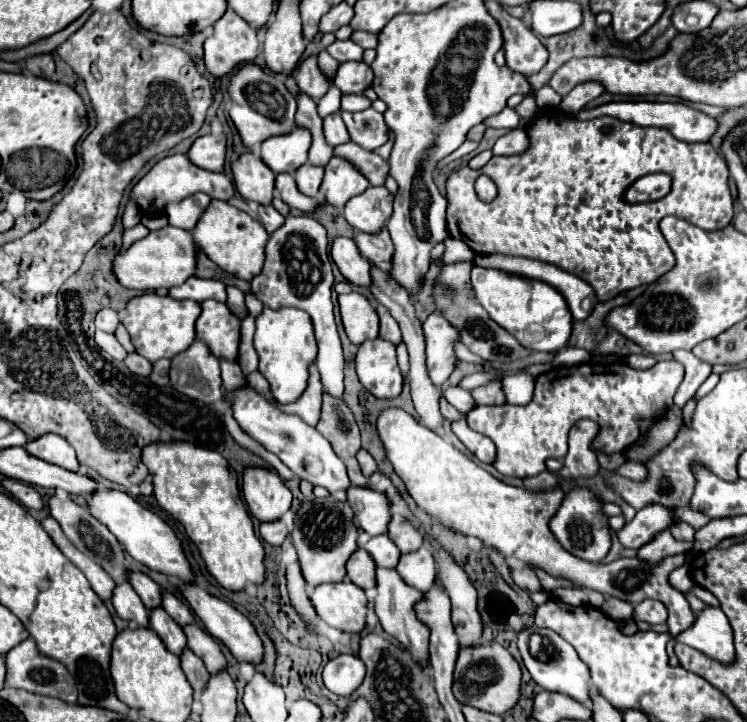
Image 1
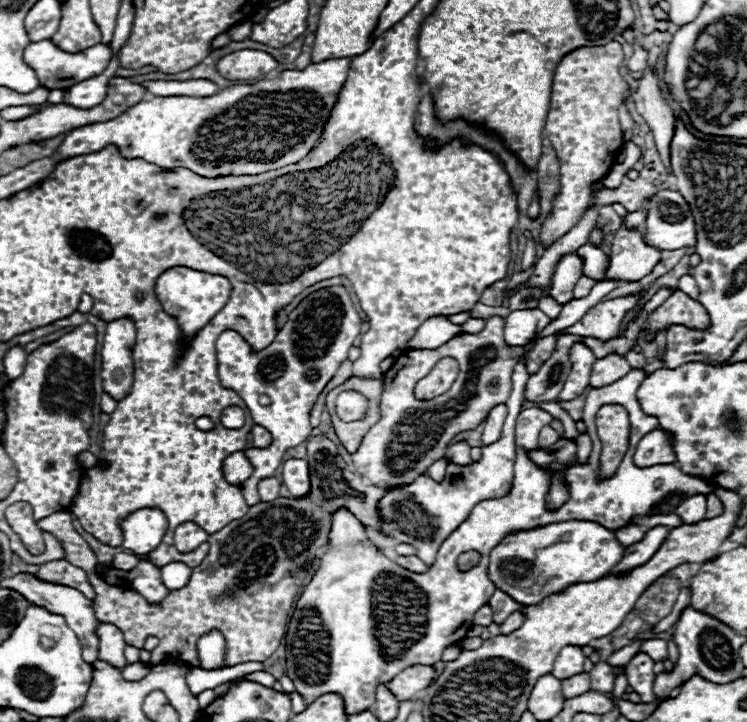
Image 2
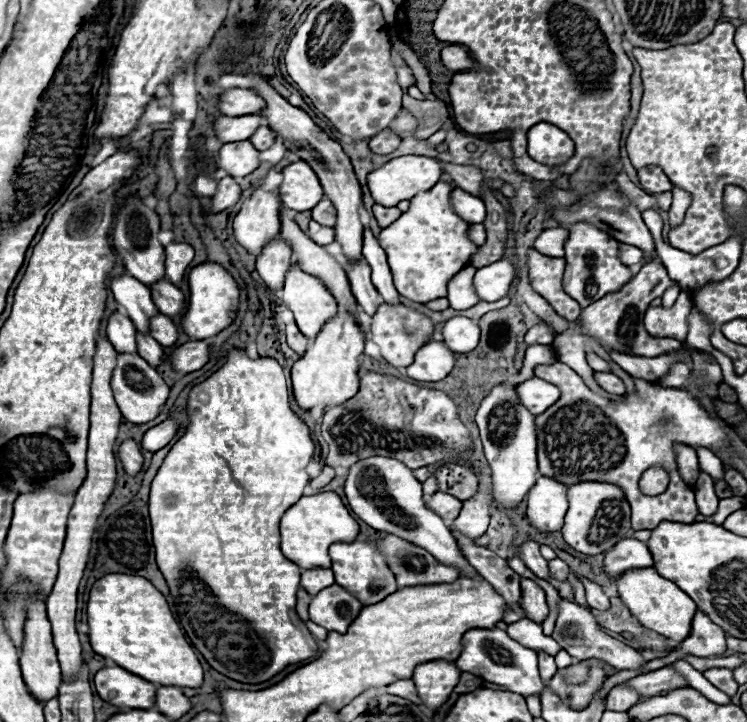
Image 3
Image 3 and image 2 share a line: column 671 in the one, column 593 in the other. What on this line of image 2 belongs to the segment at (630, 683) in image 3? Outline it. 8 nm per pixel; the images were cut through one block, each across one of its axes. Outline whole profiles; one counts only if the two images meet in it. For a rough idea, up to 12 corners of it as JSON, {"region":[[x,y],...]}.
{"region":[[608,662],[590,670],[590,688],[612,692],[614,672]]}

